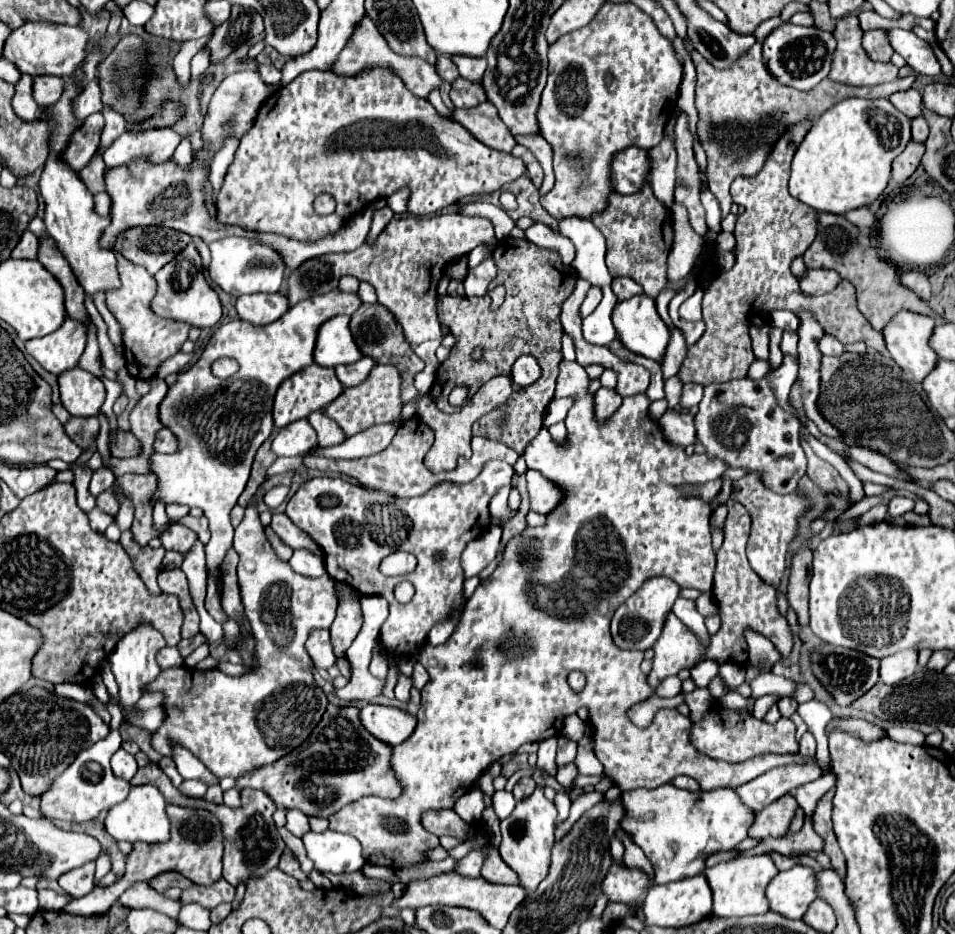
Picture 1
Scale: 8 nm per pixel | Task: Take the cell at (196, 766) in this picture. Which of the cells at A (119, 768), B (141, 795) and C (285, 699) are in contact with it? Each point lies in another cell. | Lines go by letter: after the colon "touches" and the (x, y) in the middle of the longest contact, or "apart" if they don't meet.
A: apart
B: apart
C: touches (194, 755)

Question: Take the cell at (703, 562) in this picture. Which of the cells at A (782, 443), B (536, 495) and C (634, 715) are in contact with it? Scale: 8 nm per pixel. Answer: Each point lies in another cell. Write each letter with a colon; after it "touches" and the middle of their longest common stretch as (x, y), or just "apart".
A: touches (716, 459)
B: touches (550, 483)
C: touches (653, 717)

